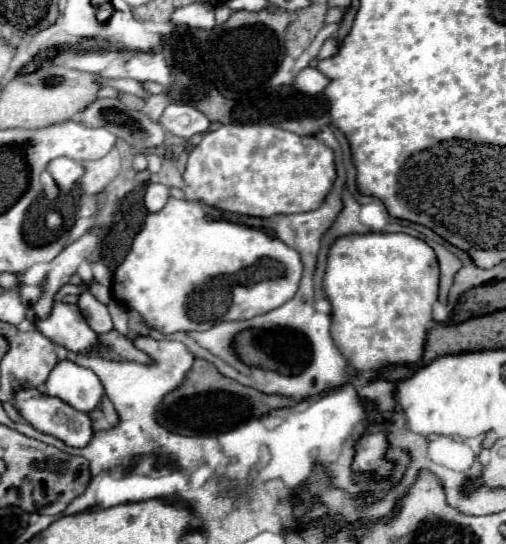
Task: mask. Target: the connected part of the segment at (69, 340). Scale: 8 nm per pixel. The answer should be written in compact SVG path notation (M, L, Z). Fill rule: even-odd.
M55 301L47 317L35 317L33 325L53 343L63 345L69 351L87 351L89 347L97 349L97 335L89 329L77 305Z

